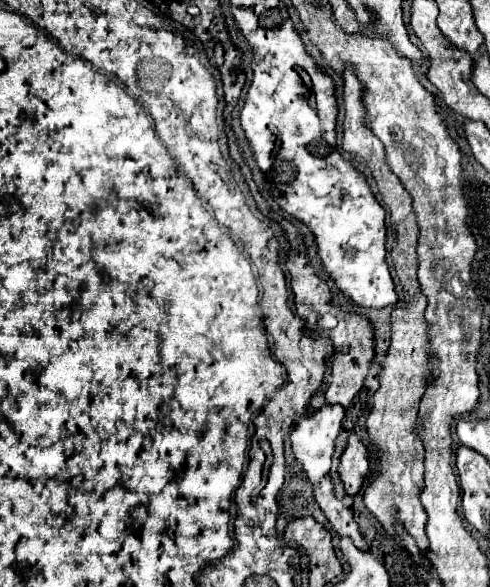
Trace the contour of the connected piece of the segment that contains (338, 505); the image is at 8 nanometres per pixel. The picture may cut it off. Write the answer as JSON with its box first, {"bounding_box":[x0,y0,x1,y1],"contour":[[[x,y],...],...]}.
{"bounding_box":[290,405,368,551],"contour":[[[324,405],[320,411],[304,417],[298,421],[298,425],[294,427],[290,441],[292,441],[292,451],[296,461],[302,463],[302,469],[306,473],[306,477],[312,483],[312,491],[314,491],[314,499],[318,503],[318,507],[322,509],[322,513],[326,515],[326,519],[330,521],[332,529],[340,535],[340,537],[350,537],[354,541],[354,545],[362,551],[368,551],[368,545],[362,537],[362,533],[358,531],[358,525],[354,521],[354,515],[348,507],[342,505],[342,501],[338,501],[332,493],[332,481],[330,481],[330,463],[332,463],[332,453],[334,453],[334,439],[338,437],[338,433],[342,431],[342,419],[344,419],[344,407],[342,405]]]}

